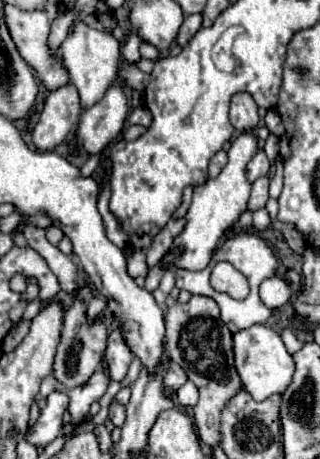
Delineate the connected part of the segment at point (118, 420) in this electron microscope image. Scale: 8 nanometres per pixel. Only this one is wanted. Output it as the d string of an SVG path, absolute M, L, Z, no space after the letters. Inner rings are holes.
M112 401L112 403L110 403L110 415L108 415L108 419L112 421L112 425L116 425L116 427L122 427L122 425L124 425L124 419L126 419L124 407L122 407L120 403Z

